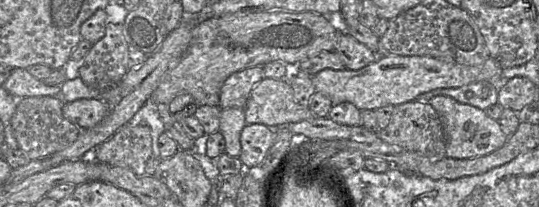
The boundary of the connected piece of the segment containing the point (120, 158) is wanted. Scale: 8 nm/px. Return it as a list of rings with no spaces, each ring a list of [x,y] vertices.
[[[124,124],[94,150],[95,161],[132,170],[139,176],[154,176],[161,159],[155,156],[151,129]]]

